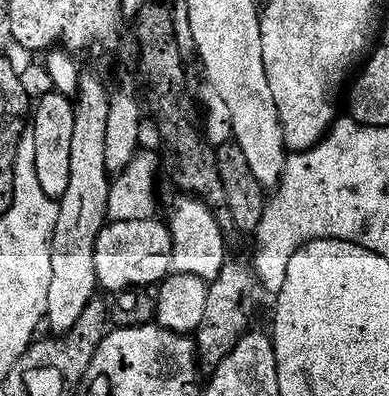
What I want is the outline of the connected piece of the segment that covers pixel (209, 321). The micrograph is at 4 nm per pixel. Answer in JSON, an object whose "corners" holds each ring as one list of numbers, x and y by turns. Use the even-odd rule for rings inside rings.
{"corners":[[228,258,217,278,210,280,205,317,193,334,197,359,204,368,214,369,237,349,240,339,252,330,251,314,255,311,255,291,257,280,250,270,247,271,235,260]]}

